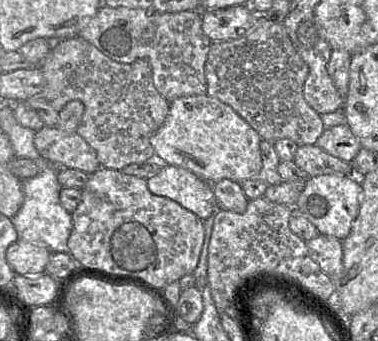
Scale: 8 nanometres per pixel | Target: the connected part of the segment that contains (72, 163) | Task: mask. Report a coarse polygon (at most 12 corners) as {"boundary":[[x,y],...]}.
{"boundary":[[44,126],[34,146],[59,168],[93,174],[95,150],[77,132]]}

